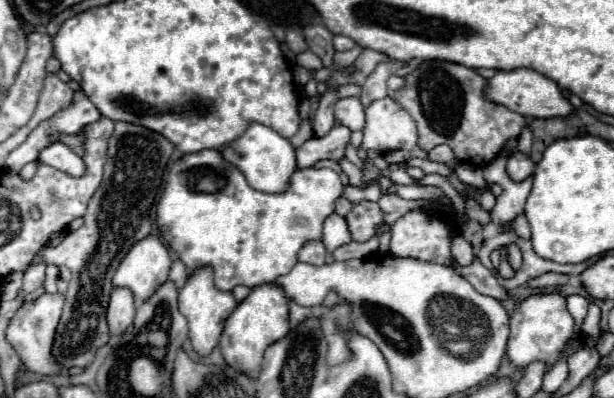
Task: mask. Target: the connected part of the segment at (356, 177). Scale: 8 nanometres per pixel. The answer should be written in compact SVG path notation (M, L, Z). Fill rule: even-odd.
M340 159L338 161L338 165L342 167L342 171L348 175L348 179L350 179L350 185L360 185L362 183L362 173L360 173L360 169L356 167L356 165L352 165L348 159Z

